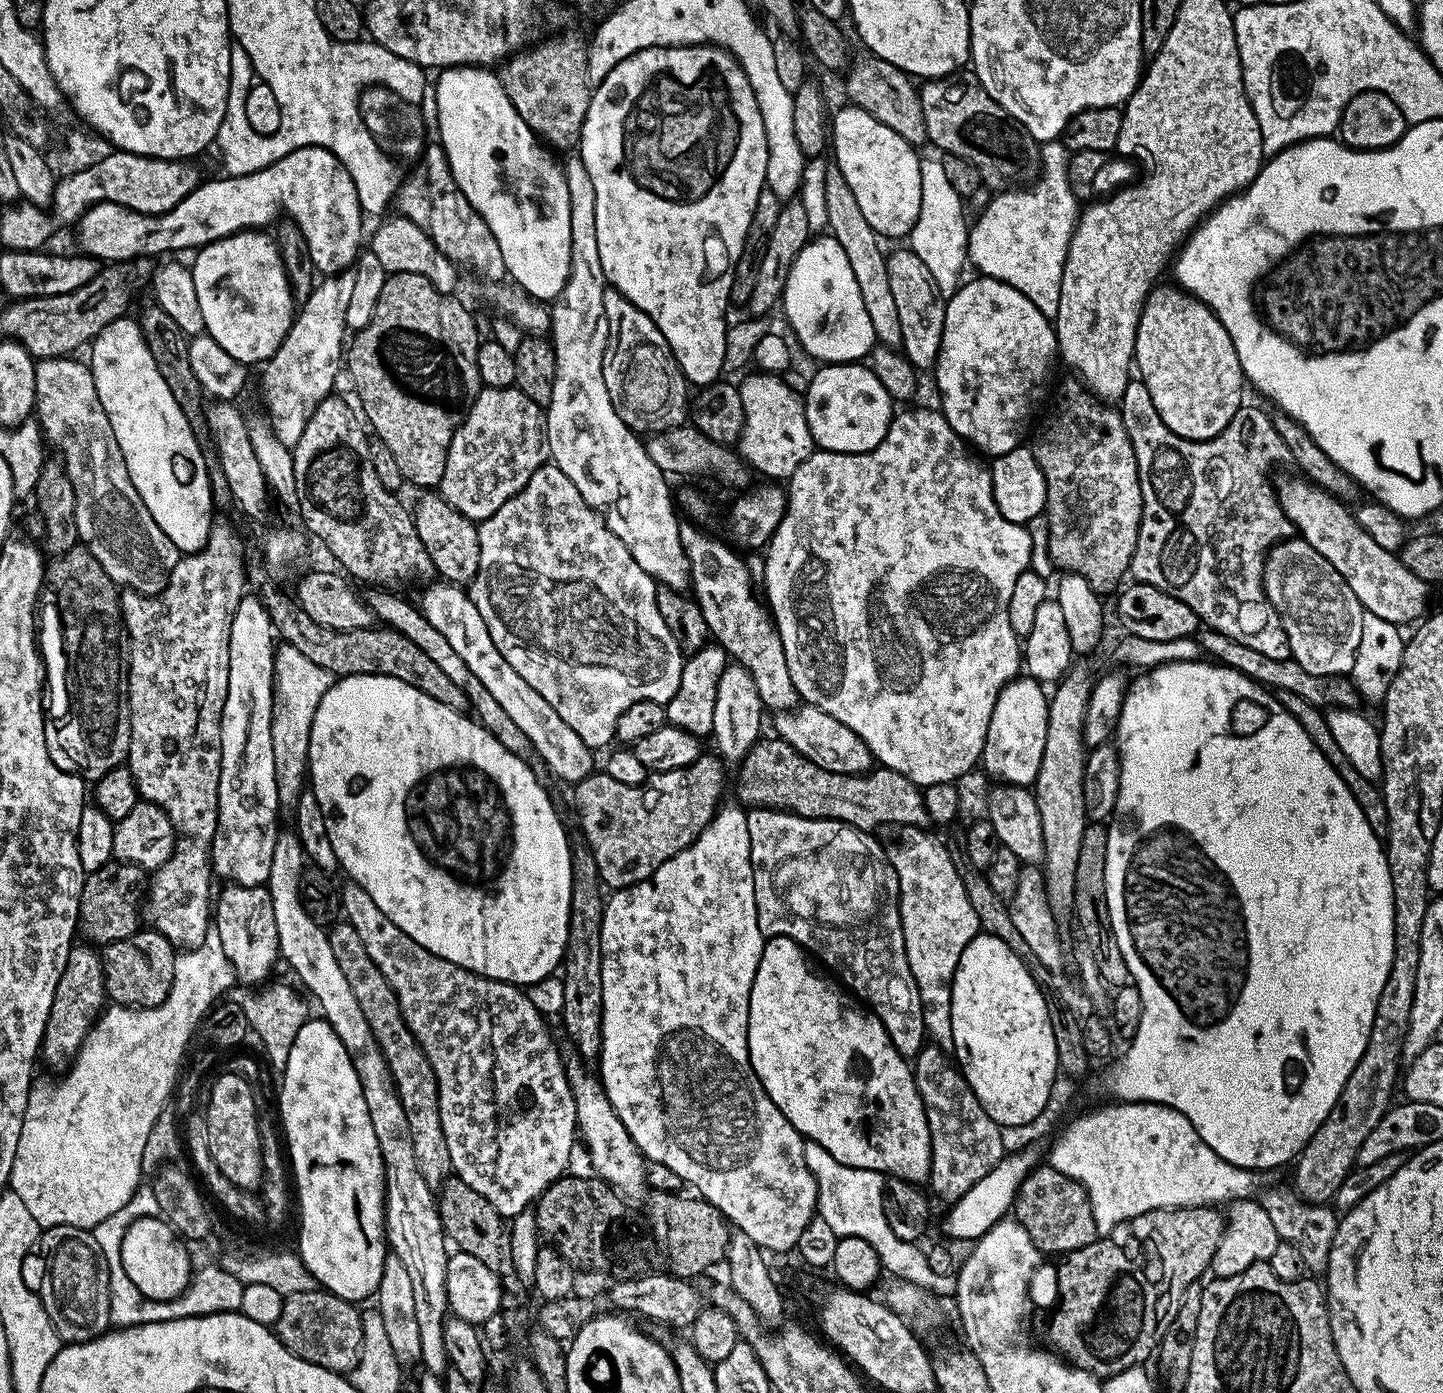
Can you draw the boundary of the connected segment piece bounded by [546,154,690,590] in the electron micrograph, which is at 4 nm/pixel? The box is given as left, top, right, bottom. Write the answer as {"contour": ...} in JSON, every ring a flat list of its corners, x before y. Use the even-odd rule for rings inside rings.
{"contour":[[572,154,568,161,563,161,564,177,566,178,566,186,570,194,570,274,566,286,561,290,558,299,551,305,552,326,550,329,550,339,552,349,556,355,556,373,554,374,554,394,552,400,546,406,546,423,548,425,548,455,551,463,558,466,558,470,562,470,562,474,566,474,566,478,570,478,570,482,574,482,574,486,578,486,578,494,582,494,582,498,587,504,600,513,604,517,606,526,610,530,614,530,614,534,618,534,618,538,622,538,622,542,626,546,626,550,630,550,630,554,634,554,634,562,638,562,638,566,642,566,642,570,646,570,646,574,650,574,657,585,665,588,675,588,684,590,689,587,690,577,688,574,688,559,684,553,684,547,679,540,679,528,681,521,676,520,676,508,674,503,674,492,668,489,669,477,662,470,658,470,658,466,654,466,653,460,650,458,645,441,641,439,637,433,626,426,626,422,622,422,622,418,618,418,618,414,614,410,614,402,610,402,610,390,606,390,606,378,602,378,602,370,604,369,604,355,606,354,606,346,608,345,608,327,606,326,606,314,604,313,604,289,606,281,604,271,602,270,602,258,598,258,598,226,594,226,594,210,596,203,594,202,594,181,590,179,590,174,586,174,586,166,582,162,579,154]]}

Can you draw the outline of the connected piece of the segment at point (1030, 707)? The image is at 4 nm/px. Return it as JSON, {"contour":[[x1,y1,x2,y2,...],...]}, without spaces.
{"contour":[[1020,674,1008,682,994,702,994,714,990,714,990,726,986,730,982,768,1003,783,1035,785,1038,766,1042,766,1042,750,1046,750,1050,696,1047,691,1044,693,1044,688,1041,681]]}

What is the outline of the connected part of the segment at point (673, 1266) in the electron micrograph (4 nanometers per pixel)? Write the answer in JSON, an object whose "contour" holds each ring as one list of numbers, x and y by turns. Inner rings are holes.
{"contour":[[656,1192,652,1196,652,1216,656,1219,656,1240,668,1255,667,1271,673,1276,696,1278,699,1272,724,1260,733,1229,709,1200]]}

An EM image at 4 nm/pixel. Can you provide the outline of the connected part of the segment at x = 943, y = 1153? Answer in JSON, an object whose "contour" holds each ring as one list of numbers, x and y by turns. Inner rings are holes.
{"contour":[[925,1043,914,1058,914,1071,918,1094,926,1110,926,1122,932,1135,932,1169,927,1183,932,1184,931,1195,955,1202,978,1182,1006,1155,1004,1136,999,1124,986,1114,982,1102,966,1082,964,1073,954,1063,953,1057,939,1044]]}

